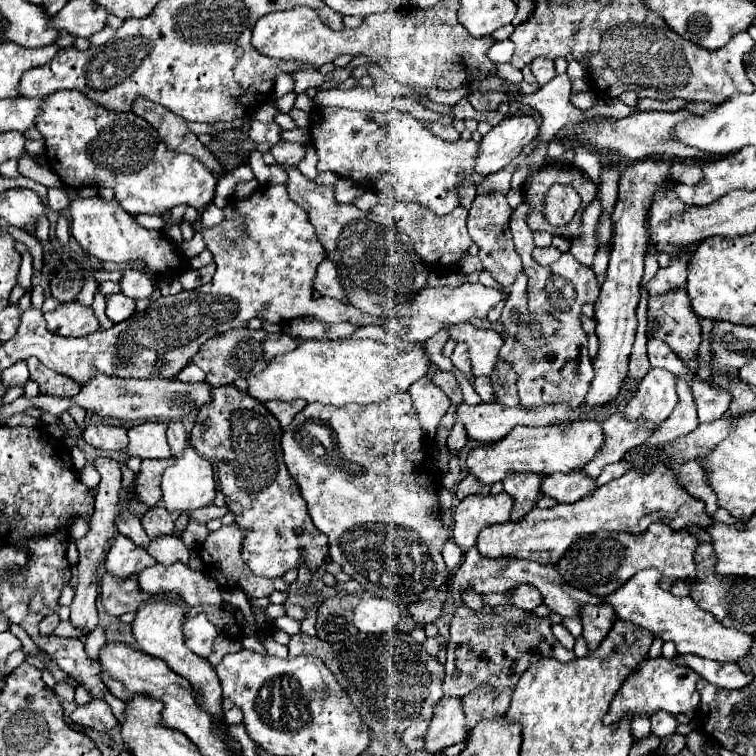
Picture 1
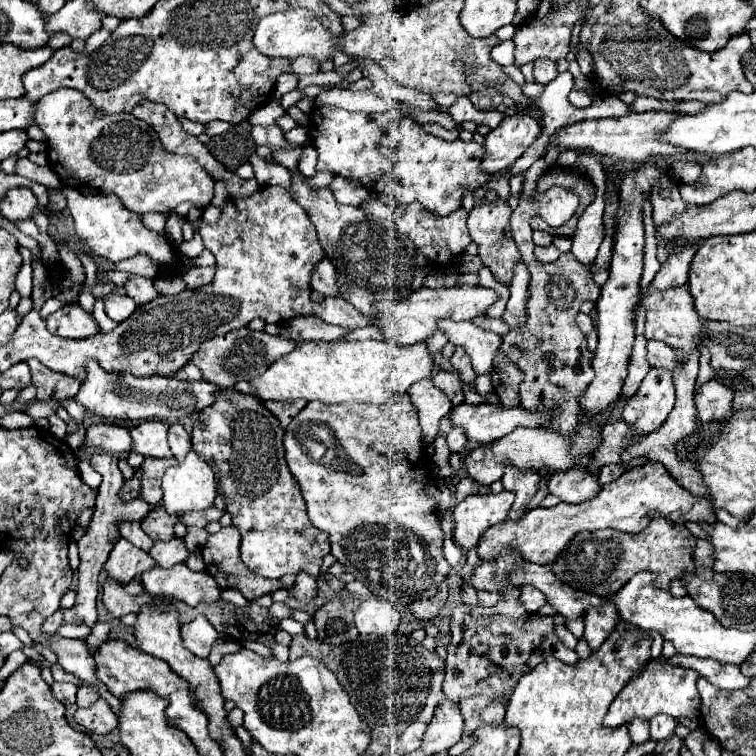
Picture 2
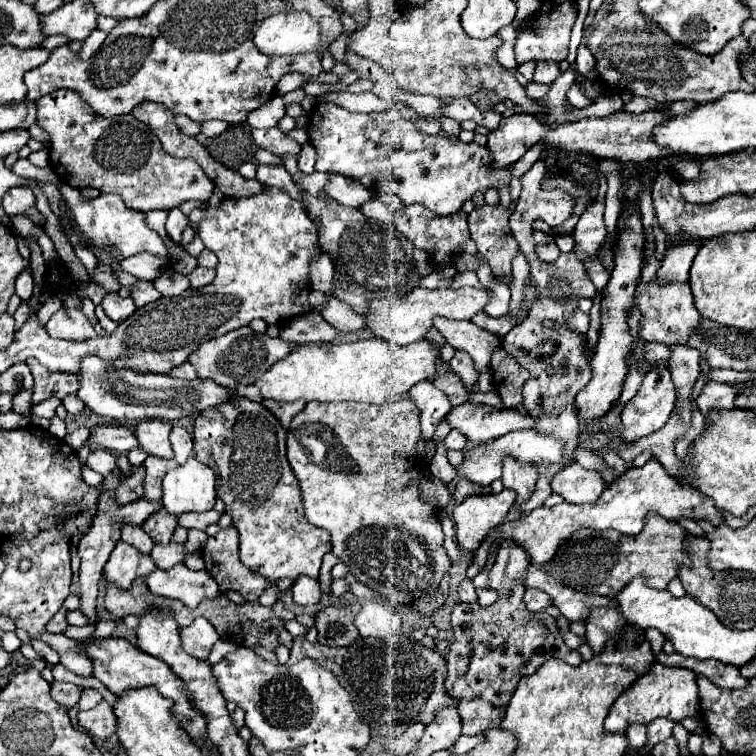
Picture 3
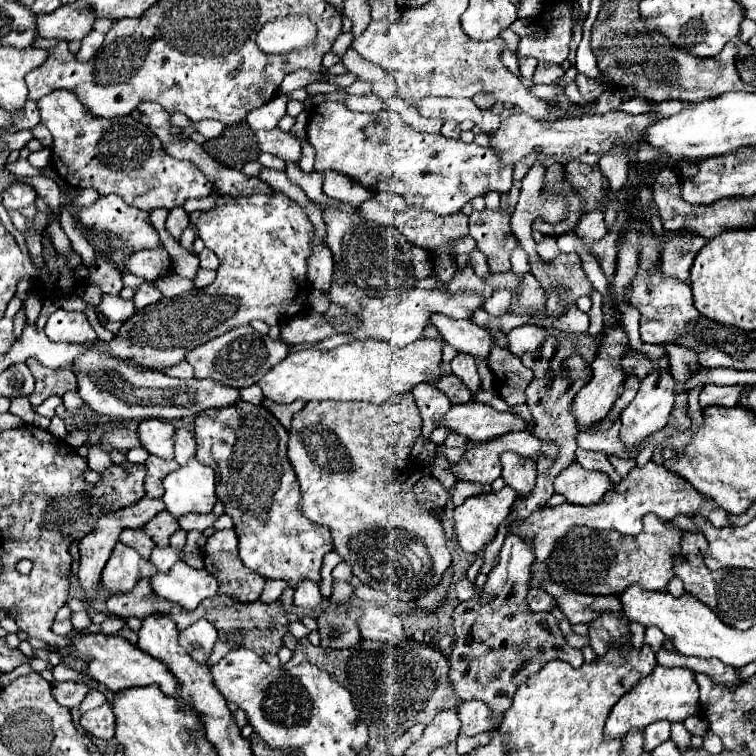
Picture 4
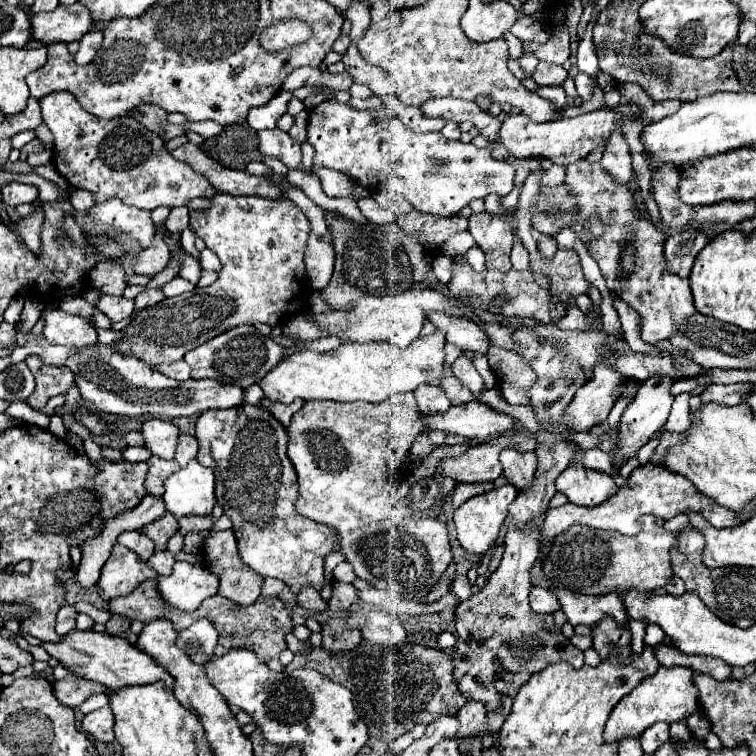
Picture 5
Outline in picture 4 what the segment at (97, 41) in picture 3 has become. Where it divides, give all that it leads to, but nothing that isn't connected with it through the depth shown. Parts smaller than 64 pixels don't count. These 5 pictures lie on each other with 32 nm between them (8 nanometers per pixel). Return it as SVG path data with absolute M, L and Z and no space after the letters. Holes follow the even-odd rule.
M90 32L88 36L84 36L80 52L76 54L76 60L78 62L88 62L94 56L94 52L102 46L102 40L104 40L102 32Z

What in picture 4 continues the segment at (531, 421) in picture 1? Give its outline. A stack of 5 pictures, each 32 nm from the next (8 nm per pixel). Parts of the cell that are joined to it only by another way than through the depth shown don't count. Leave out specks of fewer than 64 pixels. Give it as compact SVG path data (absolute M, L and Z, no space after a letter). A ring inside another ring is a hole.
M478 402L452 406L442 418L436 420L434 426L444 426L450 432L456 432L472 442L486 442L496 436L528 428L522 418L498 412L492 406Z

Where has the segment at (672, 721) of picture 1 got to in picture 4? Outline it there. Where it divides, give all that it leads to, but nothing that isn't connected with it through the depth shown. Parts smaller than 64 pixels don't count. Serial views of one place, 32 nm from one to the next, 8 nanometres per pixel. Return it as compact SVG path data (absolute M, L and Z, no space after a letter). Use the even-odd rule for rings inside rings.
M666 720L654 722L644 730L644 750L652 752L656 746L666 742L668 738L670 738L670 722Z

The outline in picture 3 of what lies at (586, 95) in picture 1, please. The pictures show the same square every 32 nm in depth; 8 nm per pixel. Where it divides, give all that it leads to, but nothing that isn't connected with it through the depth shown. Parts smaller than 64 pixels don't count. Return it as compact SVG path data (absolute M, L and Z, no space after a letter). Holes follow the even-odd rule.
M572 84L570 86L570 90L566 92L566 98L568 98L568 102L574 106L574 108L586 108L592 100L588 100L582 92L580 92L580 88L576 86L576 84Z

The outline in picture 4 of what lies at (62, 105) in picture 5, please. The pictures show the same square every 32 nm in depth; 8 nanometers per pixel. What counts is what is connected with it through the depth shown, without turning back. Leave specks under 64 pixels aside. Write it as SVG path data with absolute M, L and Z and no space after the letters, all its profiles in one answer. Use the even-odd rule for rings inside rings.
M56 90L40 98L38 106L40 106L42 124L52 132L52 138L54 138L54 146L52 146L54 170L74 188L94 188L100 196L118 194L128 206L136 206L148 212L156 208L170 210L170 208L182 206L190 198L204 198L212 192L212 184L206 180L206 176L196 166L168 156L162 150L162 142L132 116L118 116L112 120L96 118L68 90Z

